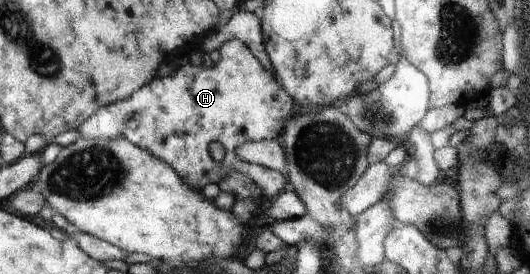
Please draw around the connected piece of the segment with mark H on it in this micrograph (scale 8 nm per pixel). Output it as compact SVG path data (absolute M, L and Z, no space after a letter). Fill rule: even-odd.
M231 39L218 50L220 60L211 66L195 59L180 66L174 75L156 76L129 98L96 110L77 130L90 139L128 140L166 162L194 191L200 191L207 183L217 184L226 170L233 170L251 177L265 196L275 197L284 192L286 175L241 160L236 149L243 143L278 134L298 108L297 104L244 42ZM211 142L223 146L224 161L217 162L211 157Z

